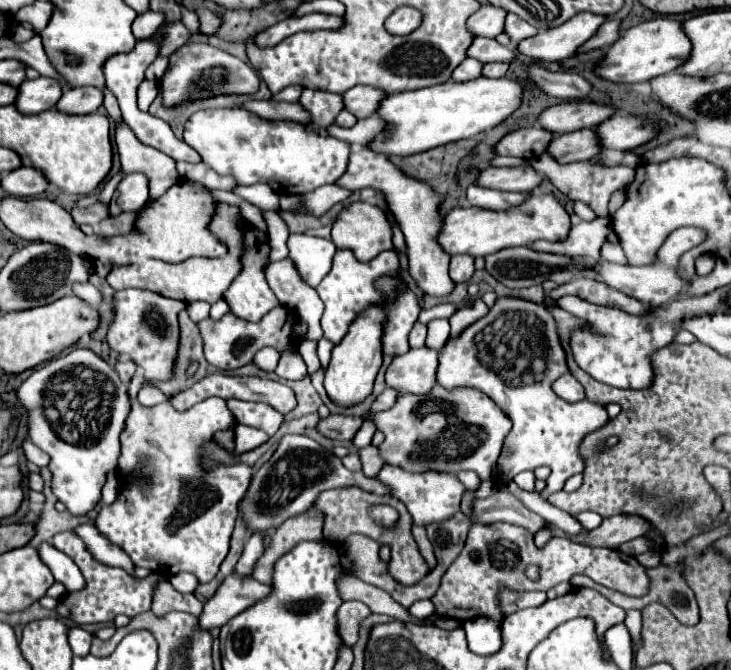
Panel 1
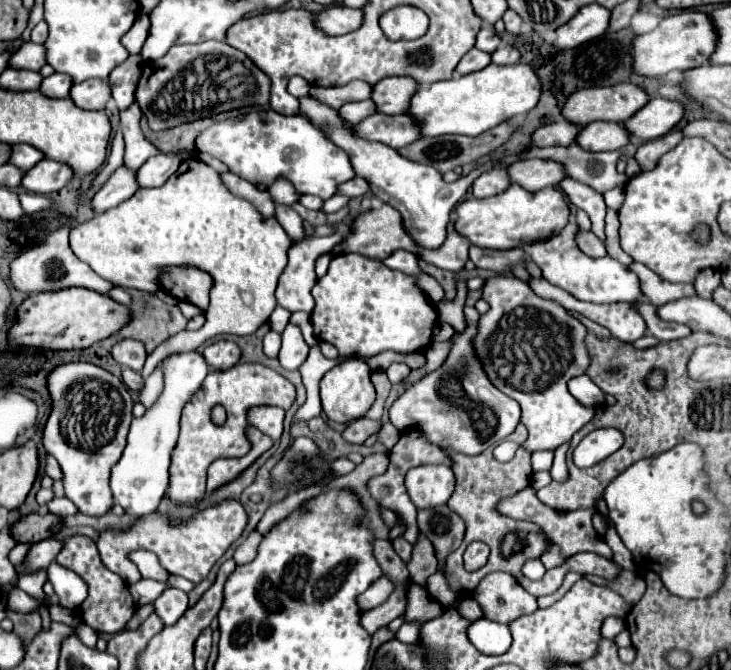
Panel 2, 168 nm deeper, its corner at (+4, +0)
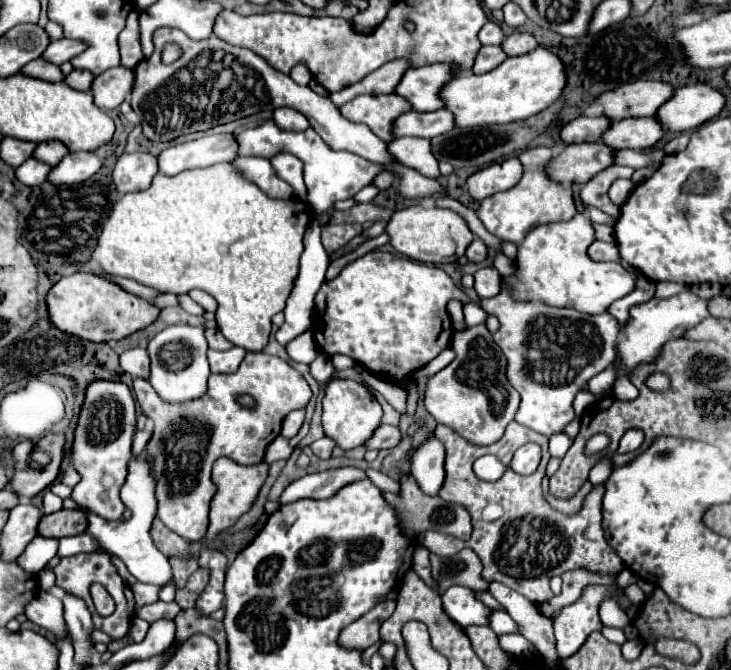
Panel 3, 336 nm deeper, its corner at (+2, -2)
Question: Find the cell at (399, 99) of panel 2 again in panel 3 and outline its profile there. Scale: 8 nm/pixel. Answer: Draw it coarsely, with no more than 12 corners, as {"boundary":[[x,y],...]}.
{"boundary":[[452,65],[408,69],[394,89],[414,111],[442,107]]}

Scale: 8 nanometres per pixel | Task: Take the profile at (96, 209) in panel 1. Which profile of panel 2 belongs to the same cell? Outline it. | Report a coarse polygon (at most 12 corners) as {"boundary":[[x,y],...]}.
{"boundary":[[120,165],[92,199],[94,211],[128,201],[136,171]]}

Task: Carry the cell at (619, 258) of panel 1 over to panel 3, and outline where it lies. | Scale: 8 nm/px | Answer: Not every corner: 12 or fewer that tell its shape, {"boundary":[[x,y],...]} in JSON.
{"boundary":[[656,283],[656,297],[668,299],[686,287],[678,283]]}

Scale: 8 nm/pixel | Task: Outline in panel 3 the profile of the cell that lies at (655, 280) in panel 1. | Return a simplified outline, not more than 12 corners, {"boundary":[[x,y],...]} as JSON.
{"boundary":[[584,213],[518,245],[516,299],[604,313],[634,291]]}

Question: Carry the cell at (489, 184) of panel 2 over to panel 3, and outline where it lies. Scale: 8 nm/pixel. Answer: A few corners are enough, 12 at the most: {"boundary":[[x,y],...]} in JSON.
{"boundary":[[510,157],[470,175],[476,201],[512,189],[524,173]]}

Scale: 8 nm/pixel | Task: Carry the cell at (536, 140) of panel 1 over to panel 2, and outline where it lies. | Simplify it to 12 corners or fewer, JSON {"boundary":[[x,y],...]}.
{"boundary":[[562,119],[540,127],[532,145],[572,145],[580,127]]}

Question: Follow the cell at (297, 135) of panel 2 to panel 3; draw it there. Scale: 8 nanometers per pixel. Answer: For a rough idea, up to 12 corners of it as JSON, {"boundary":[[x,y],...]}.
{"boundary":[[272,119],[234,135],[238,157],[290,153],[304,163],[316,213],[354,197],[382,171],[318,133]]}

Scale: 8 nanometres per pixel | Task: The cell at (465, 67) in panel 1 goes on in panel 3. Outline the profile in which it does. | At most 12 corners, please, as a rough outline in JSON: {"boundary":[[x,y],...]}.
{"boundary":[[482,47],[472,73],[488,73],[506,59],[502,47]]}

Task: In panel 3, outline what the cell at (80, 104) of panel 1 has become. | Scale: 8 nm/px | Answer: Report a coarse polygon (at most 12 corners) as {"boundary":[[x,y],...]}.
{"boundary":[[120,65],[94,77],[94,105],[116,109],[132,89],[132,69]]}

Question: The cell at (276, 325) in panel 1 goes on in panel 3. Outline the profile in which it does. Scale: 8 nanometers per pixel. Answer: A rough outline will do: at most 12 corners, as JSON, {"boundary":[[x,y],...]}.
{"boundary":[[208,349],[212,373],[234,373],[246,351]]}

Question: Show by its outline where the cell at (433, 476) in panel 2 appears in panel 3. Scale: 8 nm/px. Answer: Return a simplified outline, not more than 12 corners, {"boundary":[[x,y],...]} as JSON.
{"boundary":[[432,437],[412,457],[422,493],[444,485],[444,447]]}

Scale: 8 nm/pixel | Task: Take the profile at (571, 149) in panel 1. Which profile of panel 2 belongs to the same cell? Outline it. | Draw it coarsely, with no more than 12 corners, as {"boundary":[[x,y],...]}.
{"boundary":[[596,121],[576,143],[588,151],[624,149],[632,135],[622,123]]}

